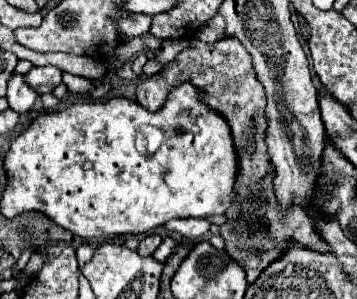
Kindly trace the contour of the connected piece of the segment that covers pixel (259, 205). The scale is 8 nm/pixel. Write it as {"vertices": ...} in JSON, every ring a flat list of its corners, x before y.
{"vertices":[[230,37,214,43,190,39,186,51,182,51,182,55,174,59,174,63,166,63,166,67,156,75,140,79,136,89,136,99,148,111,156,111,166,101,168,91,184,81,192,81,200,89,204,89,206,103,214,107,218,113,222,113,232,127,232,137,240,161,240,173,234,185,238,199,228,207,226,211,228,221,220,227,220,235,226,243,228,255,244,267,248,283,254,283,260,271,282,255,282,249,290,239,298,241,302,247,314,247,316,251,326,251,326,245,314,233,312,221,308,219,304,209,294,207,288,211,280,211,274,203,274,189,270,181,274,179,274,167,266,155,266,143,264,143,266,95,264,95,264,87,258,83,256,73,252,69,252,57,242,47,242,43]]}

